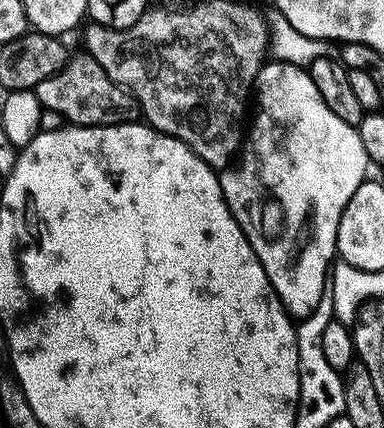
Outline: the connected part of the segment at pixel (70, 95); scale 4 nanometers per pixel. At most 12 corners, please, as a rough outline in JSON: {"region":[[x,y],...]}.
{"region":[[95,57],[39,81],[42,107],[78,127],[138,122],[137,98]]}

